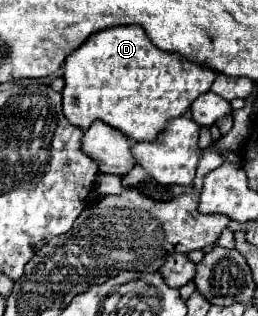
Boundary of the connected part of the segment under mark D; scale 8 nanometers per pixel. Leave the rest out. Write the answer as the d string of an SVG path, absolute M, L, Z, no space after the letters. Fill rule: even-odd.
M110 27L94 33L82 47L78 47L64 63L64 115L66 119L80 127L88 129L94 121L104 121L106 125L122 131L132 141L156 141L158 135L166 129L168 119L182 117L192 101L202 93L210 91L216 73L212 69L190 63L180 55L170 55L158 49L142 27Z

